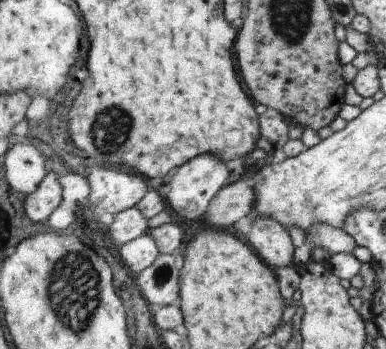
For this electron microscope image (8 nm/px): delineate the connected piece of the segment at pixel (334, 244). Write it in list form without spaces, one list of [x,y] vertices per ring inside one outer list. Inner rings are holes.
[[[316,223],[305,233],[303,244],[294,250],[292,260],[294,263],[307,263],[311,248],[325,247],[329,254],[333,253],[351,253],[357,246],[356,242],[345,231],[335,227]]]

